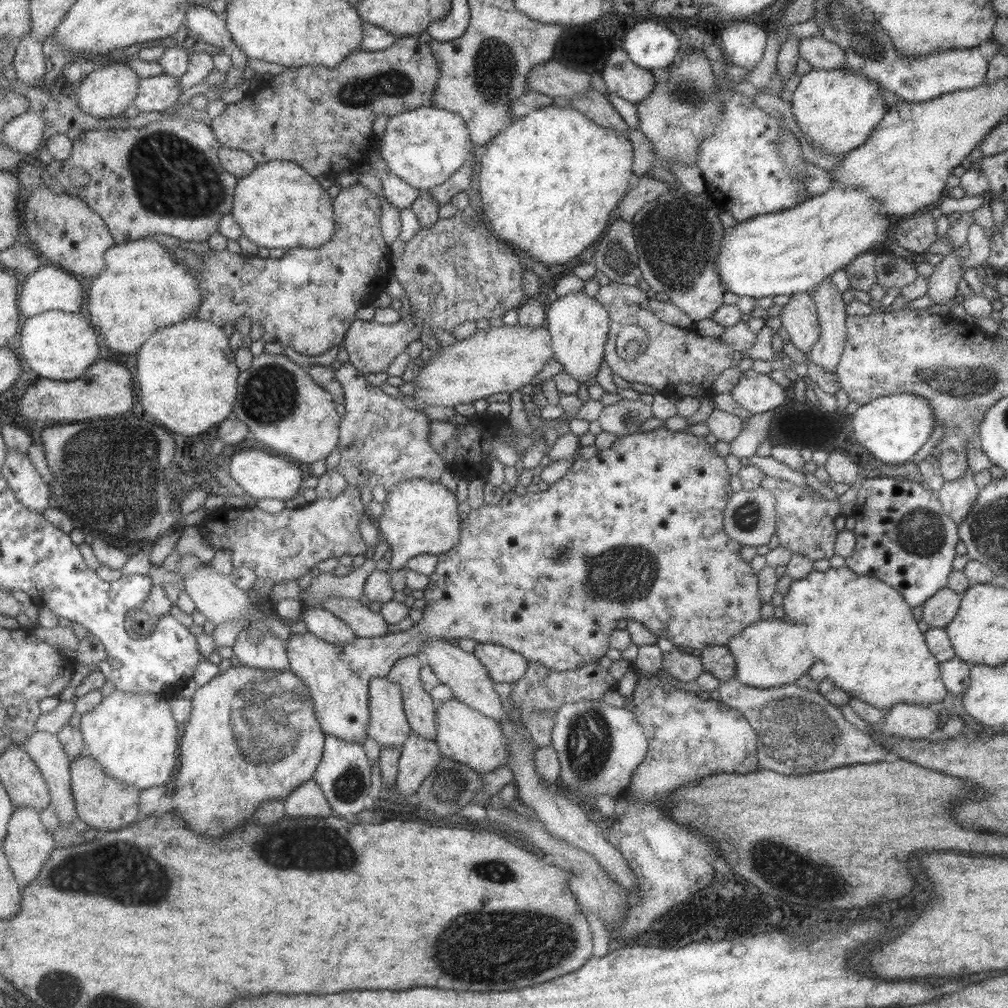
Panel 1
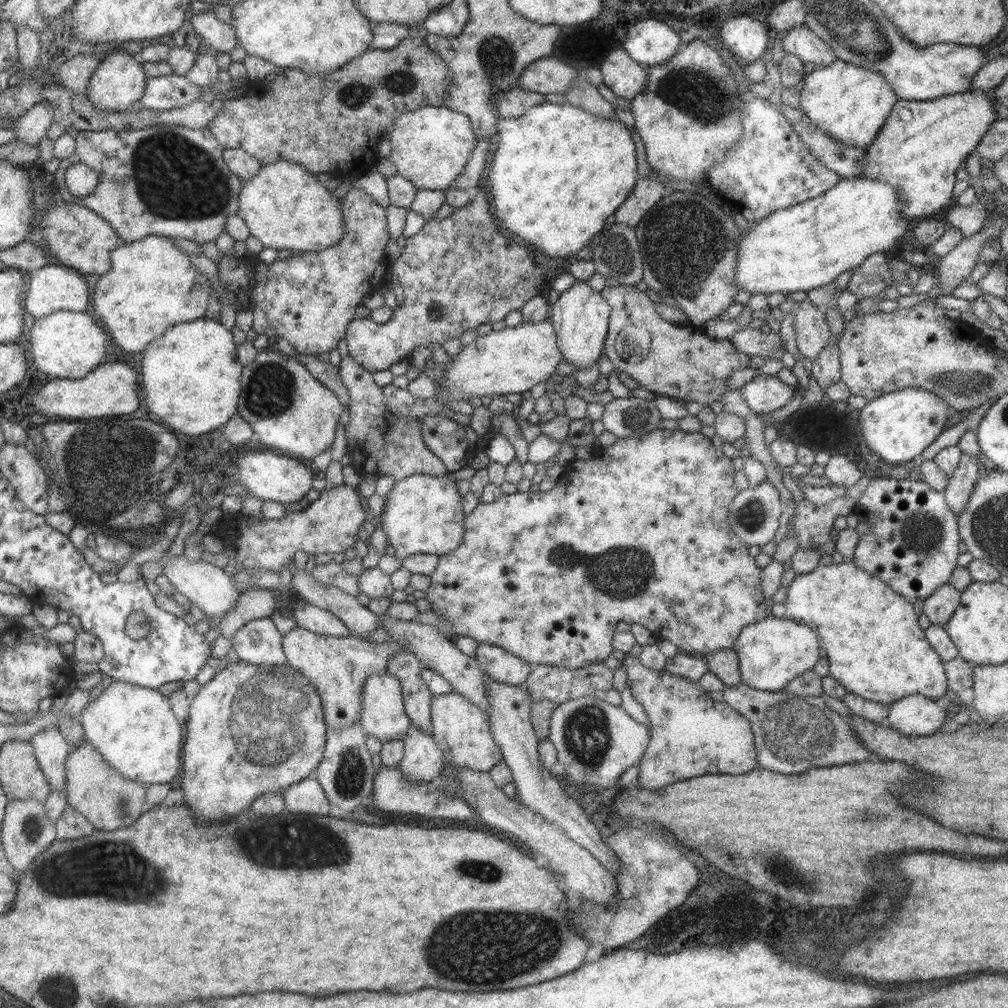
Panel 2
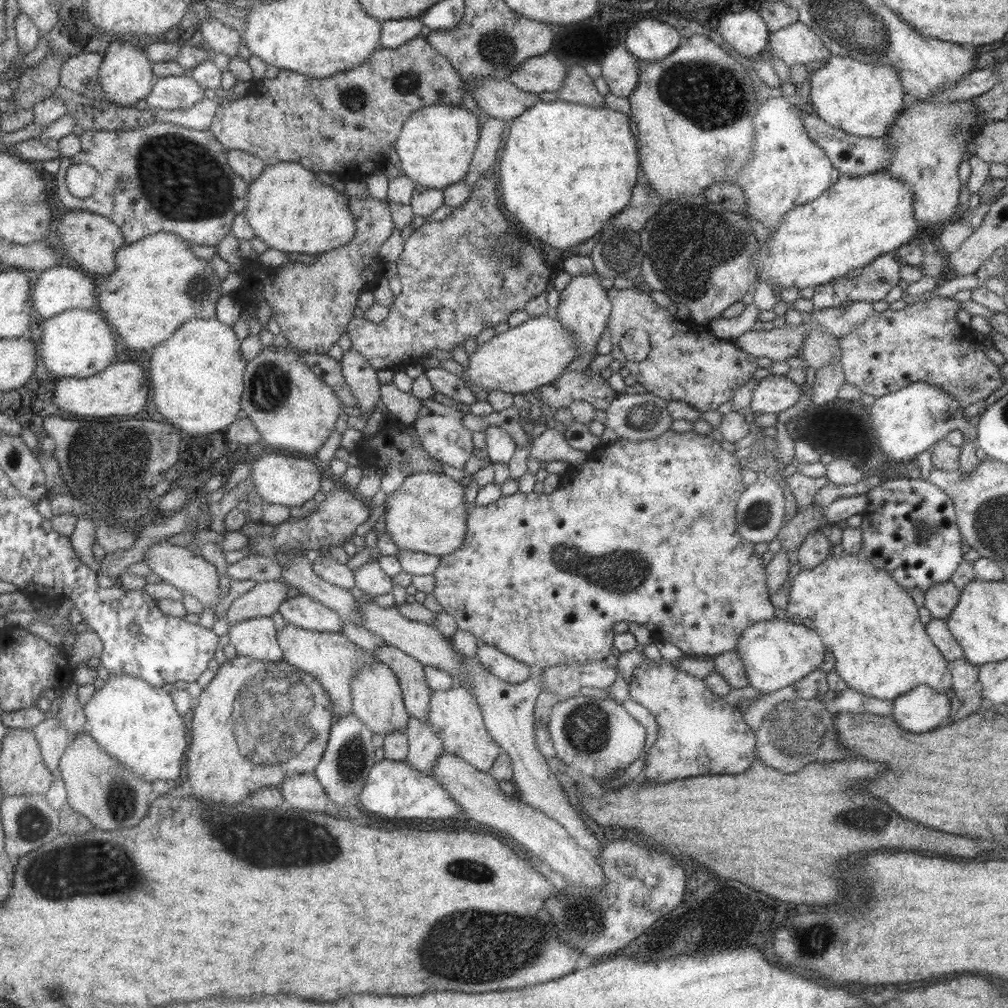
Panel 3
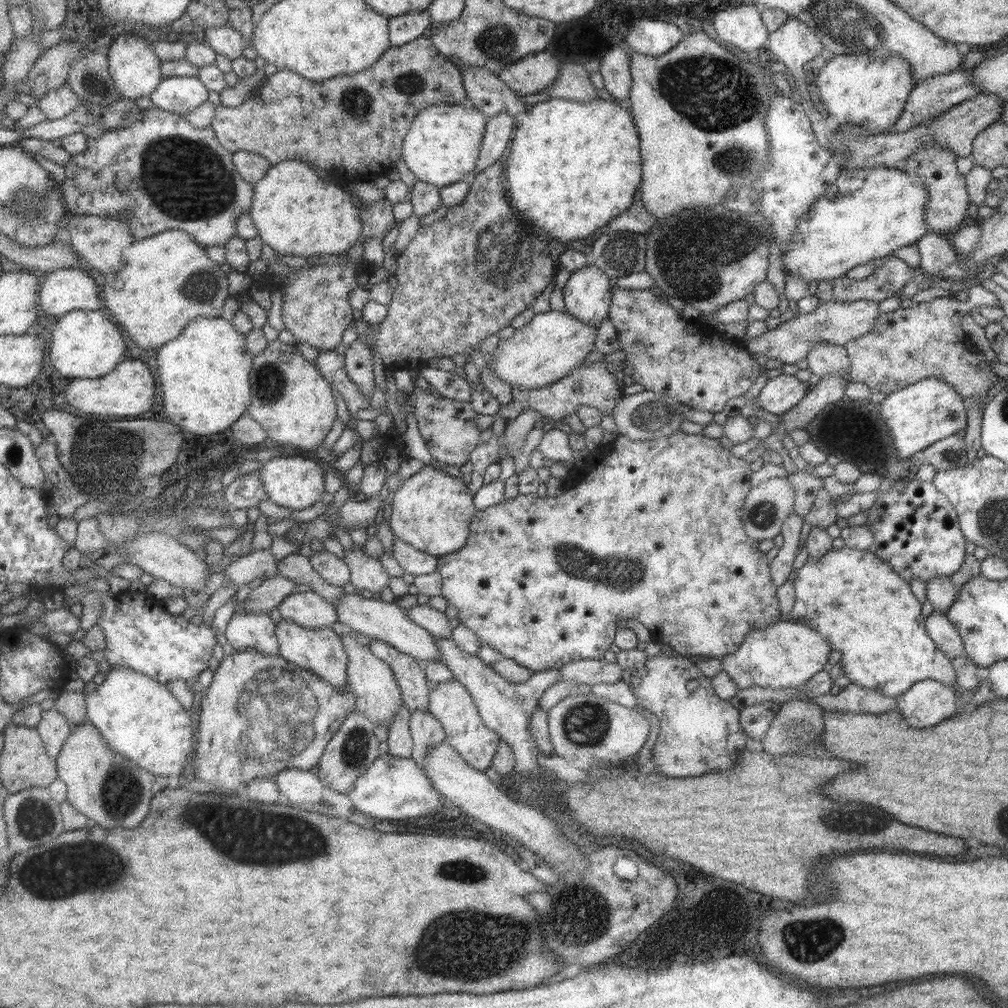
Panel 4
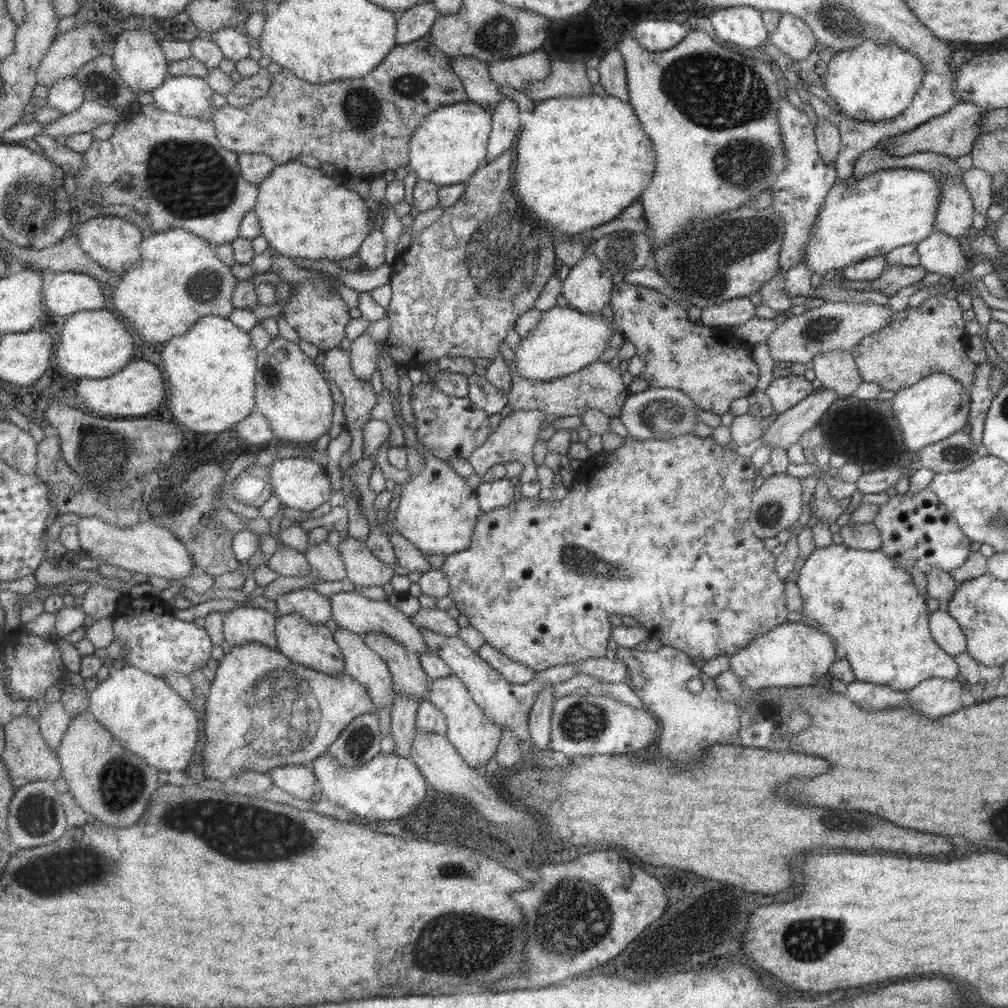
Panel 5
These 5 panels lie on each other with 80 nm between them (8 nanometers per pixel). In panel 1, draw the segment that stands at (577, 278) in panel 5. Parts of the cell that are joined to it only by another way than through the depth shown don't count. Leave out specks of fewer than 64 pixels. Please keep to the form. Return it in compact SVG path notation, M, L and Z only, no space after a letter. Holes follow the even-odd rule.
M583 289L568 292L557 297L546 311L544 326L551 339L554 360L579 384L588 380L588 386L595 382L599 364L604 360L604 344L609 339L609 318L605 307L593 297L585 295Z

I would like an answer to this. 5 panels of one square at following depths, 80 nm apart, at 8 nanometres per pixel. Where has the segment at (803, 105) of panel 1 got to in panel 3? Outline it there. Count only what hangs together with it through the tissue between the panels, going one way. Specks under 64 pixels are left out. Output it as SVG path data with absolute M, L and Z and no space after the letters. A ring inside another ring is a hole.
M831 55L810 80L810 114L827 126L861 138L881 138L891 131L904 108L904 88L893 65L872 65L849 57Z

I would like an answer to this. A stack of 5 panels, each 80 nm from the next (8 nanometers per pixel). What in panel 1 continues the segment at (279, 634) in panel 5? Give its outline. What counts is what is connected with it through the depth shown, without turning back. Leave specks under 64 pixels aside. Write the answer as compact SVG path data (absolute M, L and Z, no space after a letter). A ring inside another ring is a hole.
M665 427L650 431L629 433L619 436L607 449L598 450L589 459L576 458L563 476L550 484L545 491L536 491L526 496L506 491L494 505L483 504L460 522L460 540L457 545L443 554L438 554L434 571L428 575L428 583L423 590L425 606L422 618L413 623L409 630L383 634L378 637L355 637L351 641L331 644L313 636L309 632L291 633L285 644L288 670L300 678L312 698L313 710L323 734L333 734L347 742L362 742L367 737L365 725L368 722L368 682L375 677L385 677L390 667L403 656L417 655L420 644L427 638L435 637L456 641L470 638L477 643L491 643L511 649L530 663L539 663L556 671L573 670L605 656L610 647L608 640L618 620L634 621L642 624L649 632L659 638L670 640L675 646L702 651L708 646L723 646L746 626L761 619L759 610L763 604L759 600L758 578L751 565L739 555L742 544L729 538L722 525L722 514L727 499L733 490L730 486L731 475L725 460L713 444L708 444L705 436L695 436L687 431L673 432Z

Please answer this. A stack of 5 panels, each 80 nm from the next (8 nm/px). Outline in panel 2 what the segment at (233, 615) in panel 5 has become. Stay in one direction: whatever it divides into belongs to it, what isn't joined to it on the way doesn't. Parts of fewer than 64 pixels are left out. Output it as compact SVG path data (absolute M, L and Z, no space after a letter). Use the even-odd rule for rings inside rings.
M269 617L243 624L230 638L238 660L255 665L279 666L286 664L282 651L282 635Z

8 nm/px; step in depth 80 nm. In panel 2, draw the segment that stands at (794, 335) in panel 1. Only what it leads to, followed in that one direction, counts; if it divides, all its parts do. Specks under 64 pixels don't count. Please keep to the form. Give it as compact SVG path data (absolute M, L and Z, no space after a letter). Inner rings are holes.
M808 299L799 302L797 309L789 311L795 315L793 323L795 330L796 348L801 356L810 361L815 360L820 352L832 340L830 328L824 318L825 312Z

